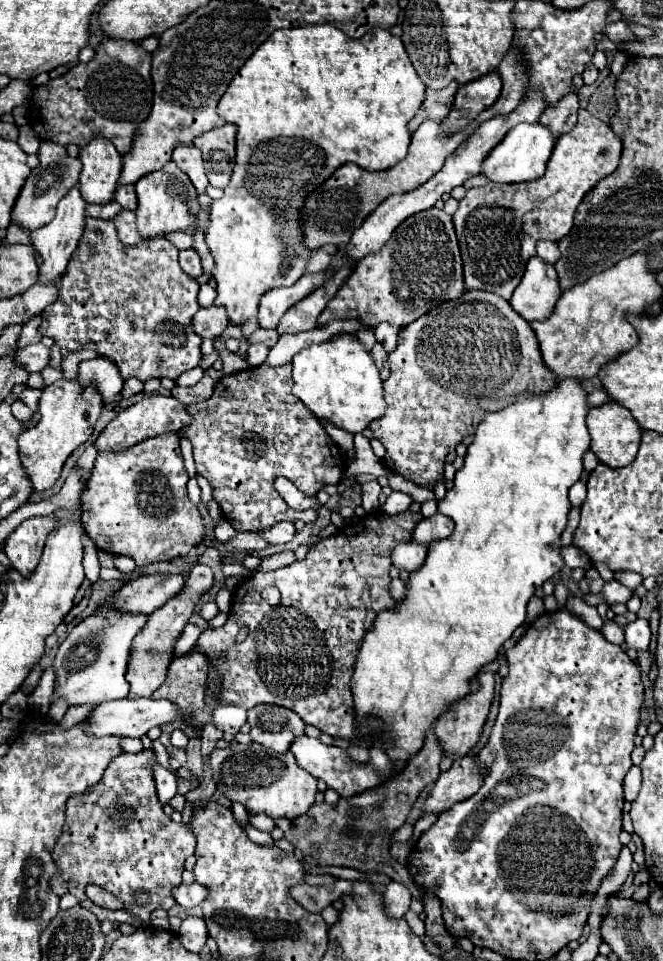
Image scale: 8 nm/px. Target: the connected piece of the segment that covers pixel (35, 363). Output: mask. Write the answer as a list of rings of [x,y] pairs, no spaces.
[[[35,343],[35,345],[25,345],[19,347],[13,355],[13,359],[25,367],[25,371],[29,373],[39,373],[47,363],[49,363],[49,349],[43,343]]]

